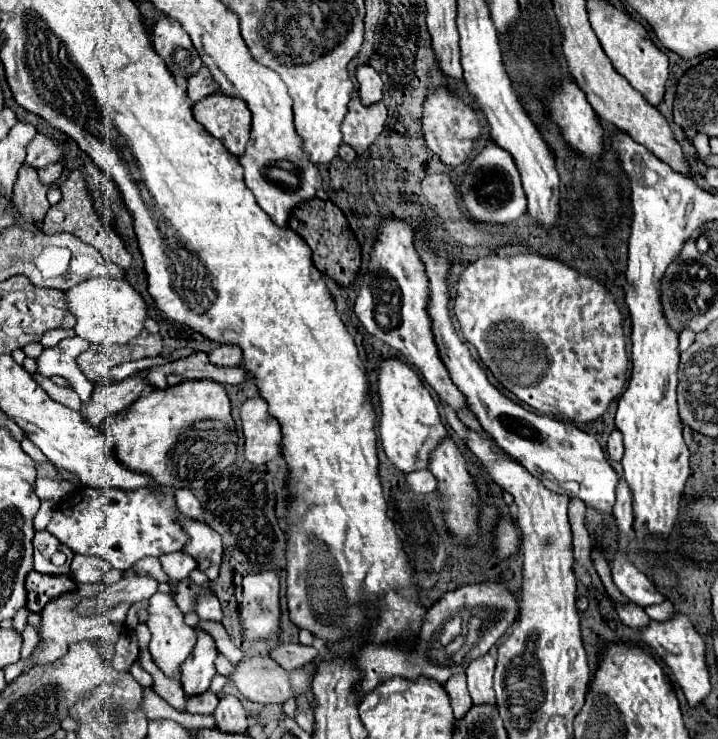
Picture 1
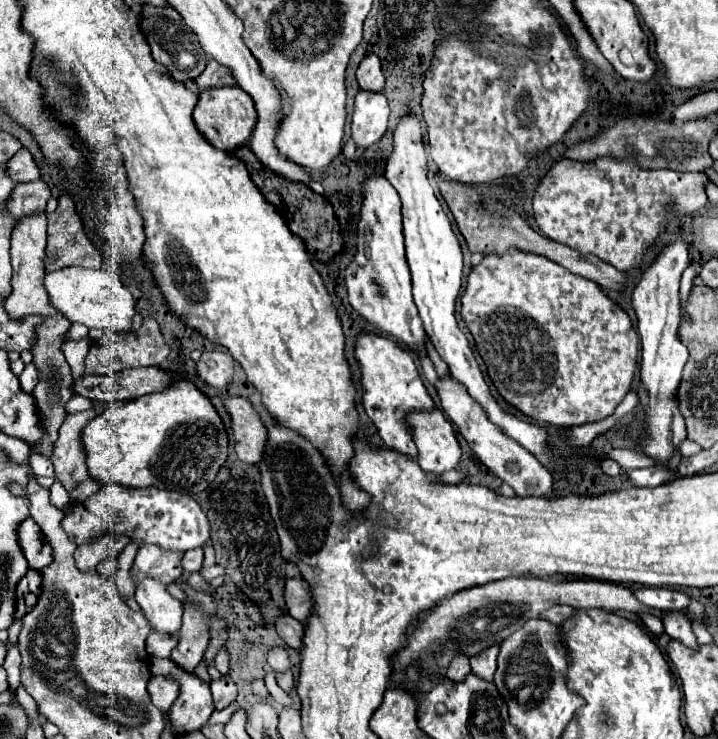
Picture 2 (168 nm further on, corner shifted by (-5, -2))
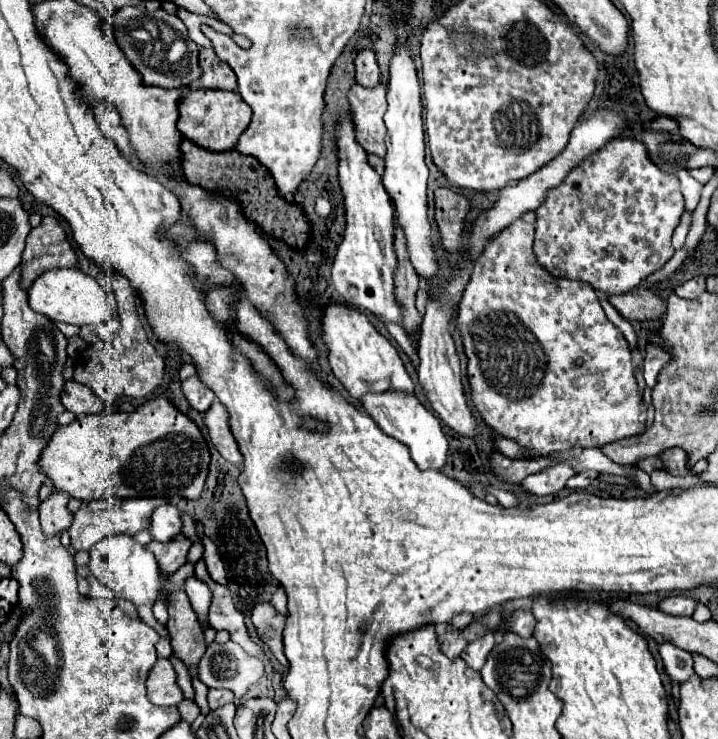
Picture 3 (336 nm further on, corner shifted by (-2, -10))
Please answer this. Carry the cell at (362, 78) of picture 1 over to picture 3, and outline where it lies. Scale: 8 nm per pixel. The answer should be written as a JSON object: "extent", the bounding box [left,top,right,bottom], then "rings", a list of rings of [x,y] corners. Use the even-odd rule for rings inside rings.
{"extent":[355,50,381,88],"rings":[[[363,50],[355,58],[355,72],[357,72],[357,84],[365,88],[375,88],[381,80],[381,72],[375,60],[373,50]]]}

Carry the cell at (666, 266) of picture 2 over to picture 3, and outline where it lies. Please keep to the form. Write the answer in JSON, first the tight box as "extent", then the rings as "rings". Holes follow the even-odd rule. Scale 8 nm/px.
{"extent":[643,342,673,386],"rings":[[[647,342],[645,346],[645,360],[643,360],[643,378],[647,382],[647,386],[655,386],[657,384],[657,376],[661,374],[661,370],[673,360],[673,356],[663,350],[661,346]]]}

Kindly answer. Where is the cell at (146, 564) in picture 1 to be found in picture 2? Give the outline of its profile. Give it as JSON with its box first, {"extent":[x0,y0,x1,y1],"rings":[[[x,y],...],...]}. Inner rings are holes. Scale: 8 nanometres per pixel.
{"extent":[170,584,216,670],"rings":[[[180,584],[182,590],[186,592],[186,596],[194,598],[194,602],[198,602],[202,606],[202,610],[194,610],[194,608],[184,608],[184,624],[180,630],[180,642],[178,646],[172,650],[170,658],[172,662],[176,662],[178,666],[184,666],[186,670],[196,670],[196,666],[202,662],[204,650],[208,646],[208,618],[214,616],[214,608],[216,602],[210,594],[204,592],[196,592],[192,590],[188,584]]]}

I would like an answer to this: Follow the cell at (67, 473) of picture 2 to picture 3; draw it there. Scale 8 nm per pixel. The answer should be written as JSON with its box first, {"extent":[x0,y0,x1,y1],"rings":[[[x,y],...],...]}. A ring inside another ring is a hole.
{"extent":[39,488,73,534],"rings":[[[53,488],[51,496],[39,504],[39,516],[41,516],[41,526],[43,526],[45,534],[47,532],[61,534],[61,530],[71,526],[73,512],[69,512],[69,508],[67,508],[69,500],[71,500],[71,496],[67,492]]]}

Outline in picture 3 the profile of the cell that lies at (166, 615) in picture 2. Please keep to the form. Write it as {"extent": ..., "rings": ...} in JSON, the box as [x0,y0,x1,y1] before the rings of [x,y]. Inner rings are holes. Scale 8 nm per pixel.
{"extent":[89,534,161,608],"rings":[[[113,534],[113,538],[105,538],[105,542],[99,542],[89,554],[91,554],[89,570],[93,576],[97,576],[101,580],[101,584],[111,588],[119,598],[133,602],[135,606],[153,608],[153,604],[157,602],[157,598],[161,594],[161,590],[159,590],[161,570],[159,570],[155,556],[149,554],[149,550],[145,550],[133,538]]]}

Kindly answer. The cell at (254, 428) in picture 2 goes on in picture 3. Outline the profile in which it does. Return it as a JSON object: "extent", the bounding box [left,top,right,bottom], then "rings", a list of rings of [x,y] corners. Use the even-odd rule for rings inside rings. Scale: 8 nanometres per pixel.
{"extent":[205,402,243,468],"rings":[[[213,402],[213,406],[205,412],[205,424],[211,436],[211,442],[217,446],[219,454],[241,468],[243,454],[239,452],[239,444],[235,442],[235,436],[229,428],[229,414],[225,412],[225,406],[221,402]]]}

